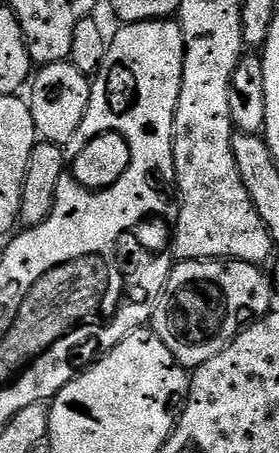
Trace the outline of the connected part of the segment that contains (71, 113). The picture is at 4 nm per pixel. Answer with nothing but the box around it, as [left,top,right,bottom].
[28,60,91,147]

